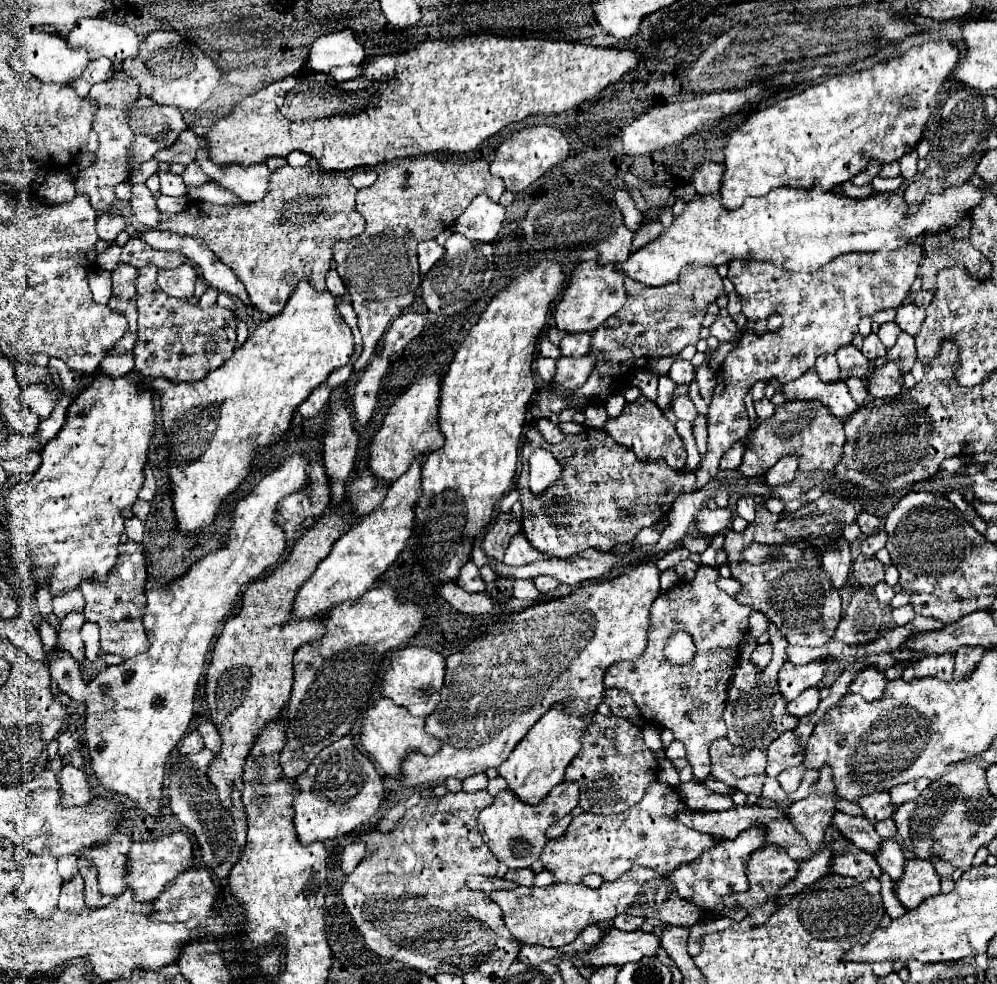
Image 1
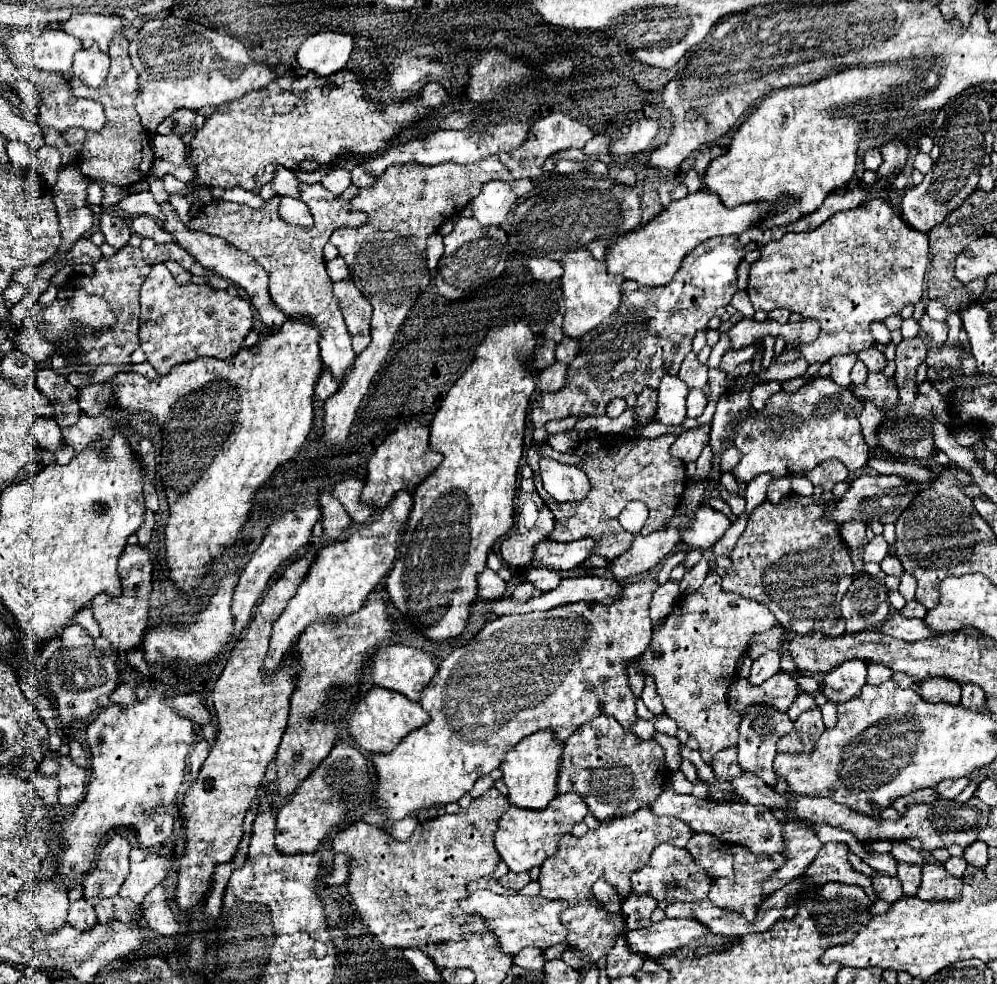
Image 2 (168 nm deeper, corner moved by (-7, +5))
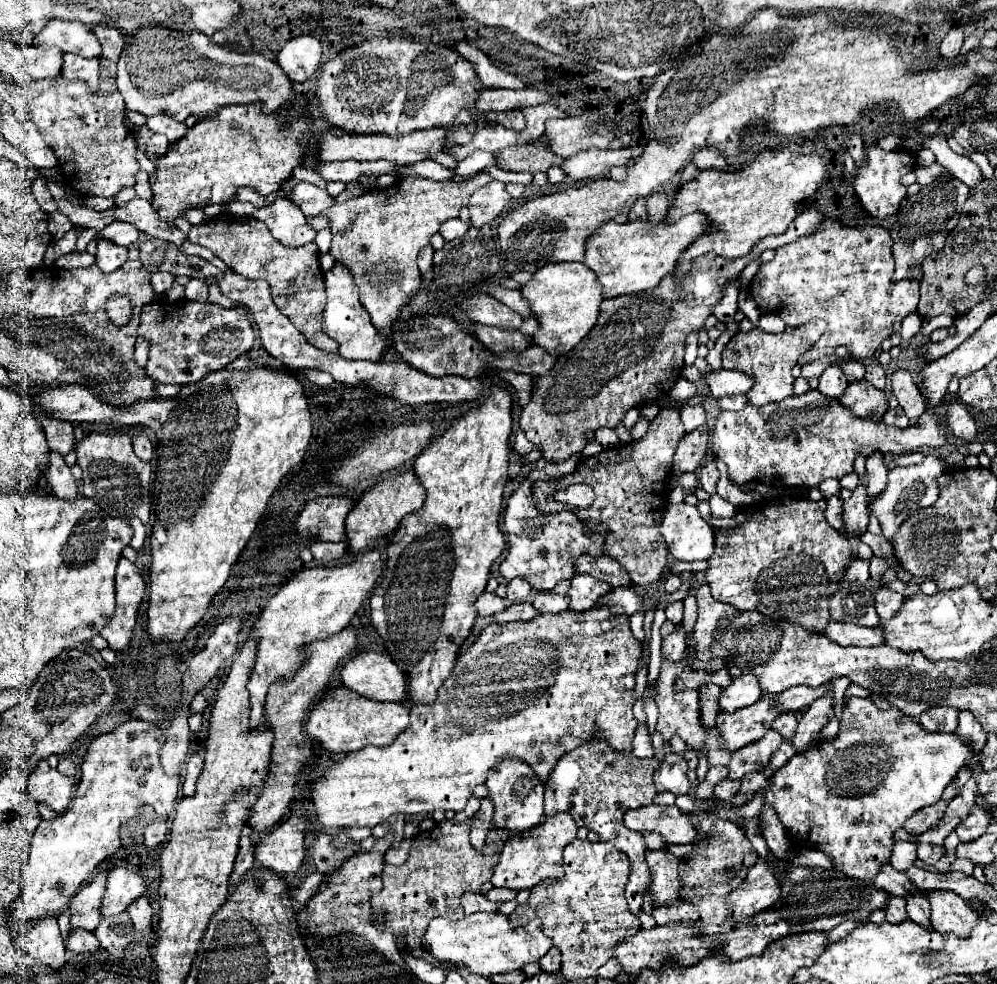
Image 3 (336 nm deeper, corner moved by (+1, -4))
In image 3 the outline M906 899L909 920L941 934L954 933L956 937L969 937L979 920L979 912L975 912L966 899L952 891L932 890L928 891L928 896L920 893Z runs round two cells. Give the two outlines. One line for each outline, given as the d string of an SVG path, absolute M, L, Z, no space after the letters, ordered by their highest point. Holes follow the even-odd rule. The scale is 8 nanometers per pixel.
M928 891L931 906L932 930L941 934L954 933L956 937L966 938L979 920L979 912L952 891Z
M920 893L918 895L908 896L906 899L906 911L909 920L921 925L924 929L932 930L930 920L931 906L928 901L928 896Z

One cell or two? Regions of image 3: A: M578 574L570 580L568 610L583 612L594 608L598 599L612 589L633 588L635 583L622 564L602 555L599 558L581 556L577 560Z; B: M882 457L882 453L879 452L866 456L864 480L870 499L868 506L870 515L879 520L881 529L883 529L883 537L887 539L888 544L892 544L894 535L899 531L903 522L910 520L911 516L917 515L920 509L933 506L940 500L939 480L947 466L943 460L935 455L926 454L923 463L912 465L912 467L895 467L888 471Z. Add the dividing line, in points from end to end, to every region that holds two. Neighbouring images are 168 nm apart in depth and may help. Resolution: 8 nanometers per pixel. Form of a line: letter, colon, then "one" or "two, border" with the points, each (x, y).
A: two, border (578, 574), (591, 574), (605, 581), (612, 588)
B: two, border (888, 471), (884, 491), (870, 501)

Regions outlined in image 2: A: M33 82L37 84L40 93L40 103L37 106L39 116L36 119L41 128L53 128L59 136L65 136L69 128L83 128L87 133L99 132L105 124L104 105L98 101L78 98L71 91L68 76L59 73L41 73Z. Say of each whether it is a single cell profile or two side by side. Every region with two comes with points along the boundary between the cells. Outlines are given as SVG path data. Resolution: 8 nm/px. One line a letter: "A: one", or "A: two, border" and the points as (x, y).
A: one

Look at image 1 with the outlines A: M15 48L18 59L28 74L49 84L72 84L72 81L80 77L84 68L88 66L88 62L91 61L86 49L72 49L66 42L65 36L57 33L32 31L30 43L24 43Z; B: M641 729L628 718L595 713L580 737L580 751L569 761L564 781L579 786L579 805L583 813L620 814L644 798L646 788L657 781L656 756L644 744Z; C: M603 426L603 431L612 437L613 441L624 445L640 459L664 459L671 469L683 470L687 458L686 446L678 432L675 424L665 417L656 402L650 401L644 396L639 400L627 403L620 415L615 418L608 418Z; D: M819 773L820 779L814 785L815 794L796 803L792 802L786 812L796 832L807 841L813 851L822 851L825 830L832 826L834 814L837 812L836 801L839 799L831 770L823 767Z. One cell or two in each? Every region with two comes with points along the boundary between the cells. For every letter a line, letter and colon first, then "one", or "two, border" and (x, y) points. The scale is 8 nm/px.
A: one
B: one
C: one
D: one

